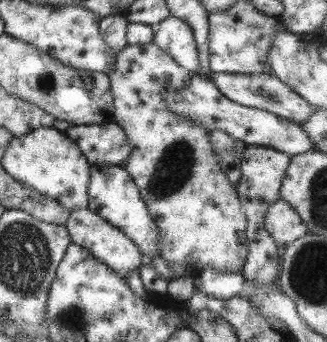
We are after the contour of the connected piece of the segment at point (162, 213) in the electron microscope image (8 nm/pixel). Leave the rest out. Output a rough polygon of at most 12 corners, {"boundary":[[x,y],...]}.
{"boundary":[[154,42],[108,74],[122,167],[168,281],[242,271],[247,219],[208,131],[163,104],[191,74]]}

